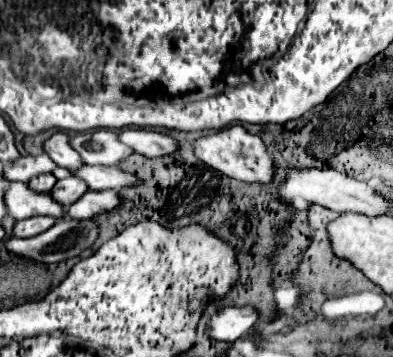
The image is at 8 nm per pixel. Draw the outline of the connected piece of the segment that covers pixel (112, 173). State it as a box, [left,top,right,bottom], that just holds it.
[74,165,140,191]

